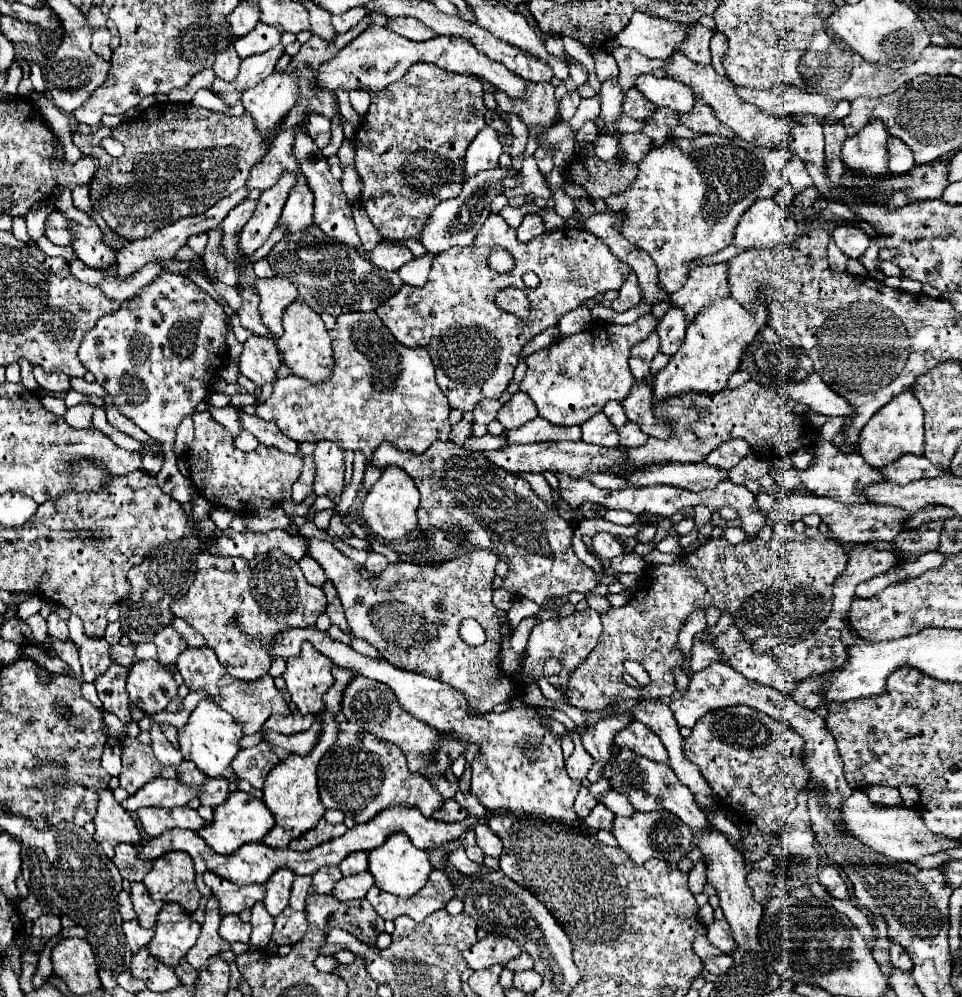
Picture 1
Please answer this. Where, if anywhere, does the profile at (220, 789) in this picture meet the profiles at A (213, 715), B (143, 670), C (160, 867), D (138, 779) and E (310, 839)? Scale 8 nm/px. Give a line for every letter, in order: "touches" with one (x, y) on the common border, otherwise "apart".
A: touches (220, 778)
B: apart
C: apart
D: apart
E: apart

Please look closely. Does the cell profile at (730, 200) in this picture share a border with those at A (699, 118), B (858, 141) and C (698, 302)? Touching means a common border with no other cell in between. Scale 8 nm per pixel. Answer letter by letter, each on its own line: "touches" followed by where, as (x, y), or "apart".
A: touches (719, 135)
B: apart
C: touches (682, 285)

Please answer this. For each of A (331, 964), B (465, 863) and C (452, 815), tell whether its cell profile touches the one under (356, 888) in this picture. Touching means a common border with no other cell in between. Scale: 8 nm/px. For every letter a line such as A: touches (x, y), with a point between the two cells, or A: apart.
A: apart
B: apart
C: apart

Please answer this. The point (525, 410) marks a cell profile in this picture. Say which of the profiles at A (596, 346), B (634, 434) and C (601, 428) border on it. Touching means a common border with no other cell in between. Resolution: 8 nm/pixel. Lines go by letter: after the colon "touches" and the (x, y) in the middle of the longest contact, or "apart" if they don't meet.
A: touches (531, 399)
B: apart
C: apart

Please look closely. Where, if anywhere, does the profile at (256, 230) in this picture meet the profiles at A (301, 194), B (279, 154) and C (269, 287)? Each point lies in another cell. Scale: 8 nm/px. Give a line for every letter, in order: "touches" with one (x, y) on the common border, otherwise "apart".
A: touches (286, 200)
B: touches (279, 178)
C: apart

